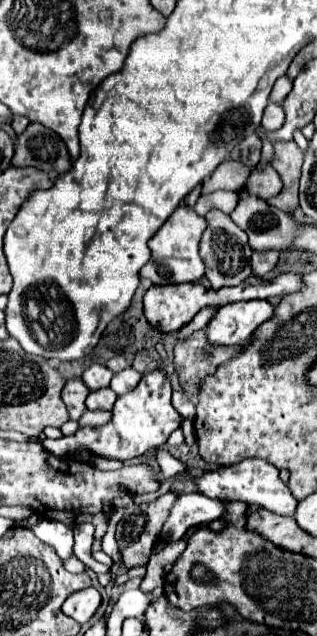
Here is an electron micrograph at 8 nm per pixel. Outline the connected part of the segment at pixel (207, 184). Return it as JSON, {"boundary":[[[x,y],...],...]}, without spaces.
{"boundary":[[[227,159],[223,161],[215,173],[203,181],[203,189],[201,189],[201,195],[207,195],[207,193],[213,193],[217,189],[225,189],[225,191],[235,191],[239,193],[243,189],[243,185],[247,183],[247,177],[251,175],[251,167],[247,169],[241,161],[233,161],[233,159]]]}

